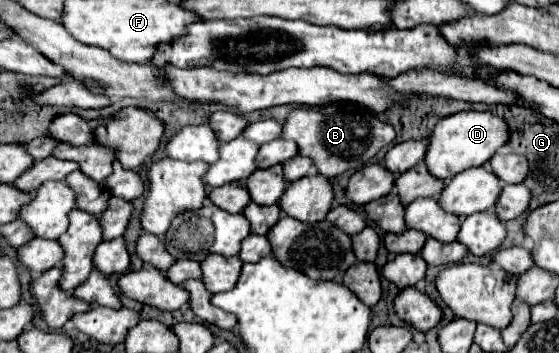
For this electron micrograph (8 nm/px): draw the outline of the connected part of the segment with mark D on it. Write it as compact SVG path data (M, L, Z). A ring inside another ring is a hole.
M457 112L439 120L431 130L429 148L425 152L425 164L435 178L447 182L467 168L483 166L507 140L509 128L499 116L491 112Z

